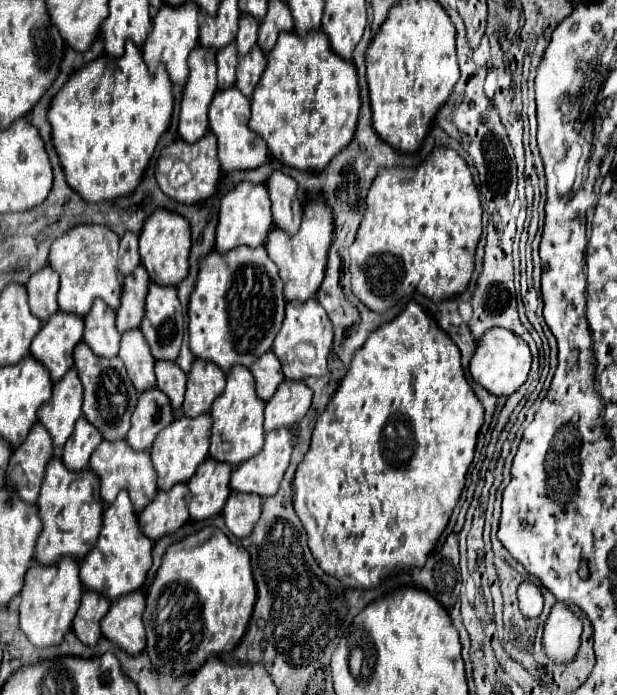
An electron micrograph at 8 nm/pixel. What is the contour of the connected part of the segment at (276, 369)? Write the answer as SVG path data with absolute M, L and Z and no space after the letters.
M268 350L264 356L260 356L260 360L256 360L256 364L252 364L250 372L256 378L256 394L264 402L272 398L272 394L276 392L276 388L284 380L280 362L278 362L278 358L276 358L276 354L272 350Z

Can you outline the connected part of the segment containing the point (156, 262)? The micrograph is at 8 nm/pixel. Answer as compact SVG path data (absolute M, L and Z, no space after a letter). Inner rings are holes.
M166 208L154 210L142 226L140 232L140 260L148 270L154 284L176 286L188 274L188 254L190 254L190 226L188 222Z

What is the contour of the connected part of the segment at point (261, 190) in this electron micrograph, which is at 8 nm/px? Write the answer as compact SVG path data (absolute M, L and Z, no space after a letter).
M242 180L236 184L222 200L220 200L220 214L218 214L218 230L216 230L216 250L228 252L236 246L250 246L256 248L264 244L264 236L268 234L268 228L272 228L272 212L270 212L270 200L268 190L264 184L254 184L248 180Z

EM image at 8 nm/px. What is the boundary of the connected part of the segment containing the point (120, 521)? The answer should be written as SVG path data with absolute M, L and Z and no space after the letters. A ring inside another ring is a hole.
M120 492L118 498L104 510L102 530L96 546L80 560L80 580L84 588L104 594L108 600L116 600L142 586L152 566L154 542L138 528L138 520L128 498L128 492Z

